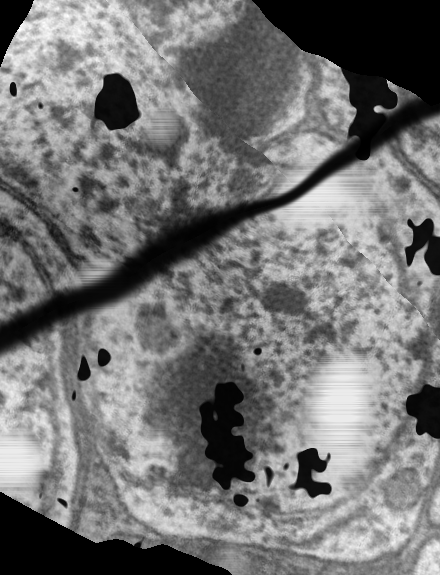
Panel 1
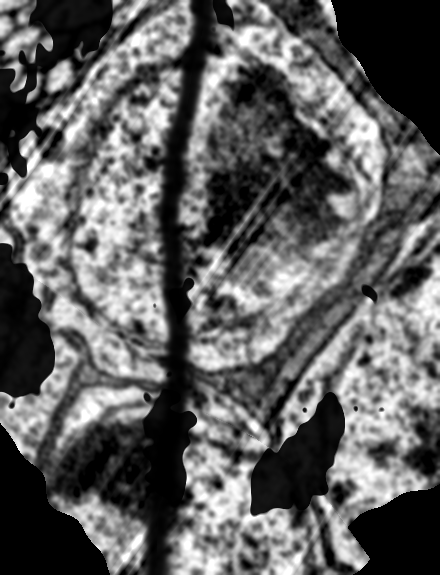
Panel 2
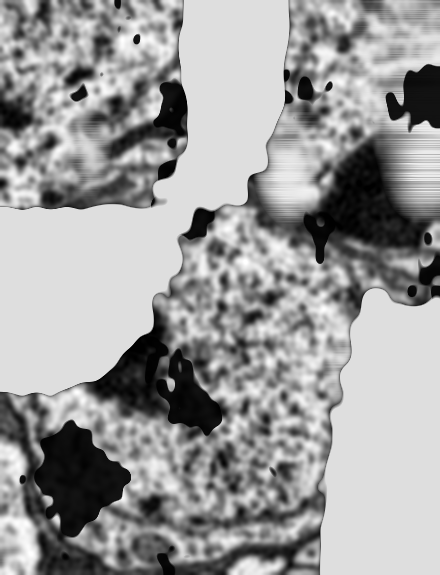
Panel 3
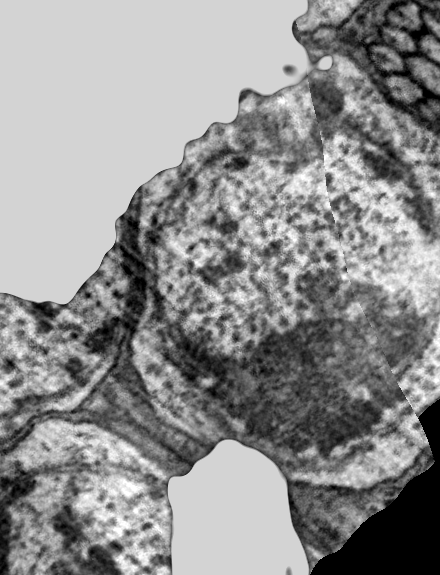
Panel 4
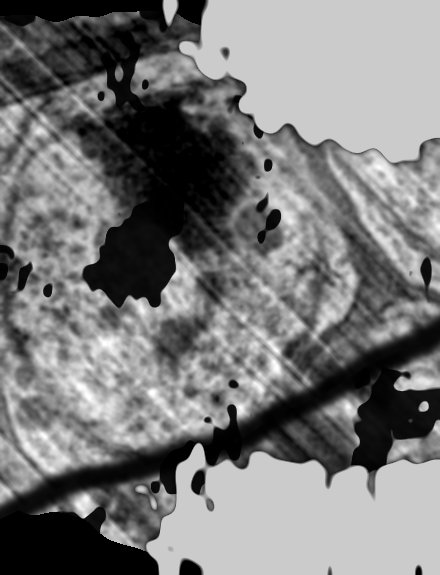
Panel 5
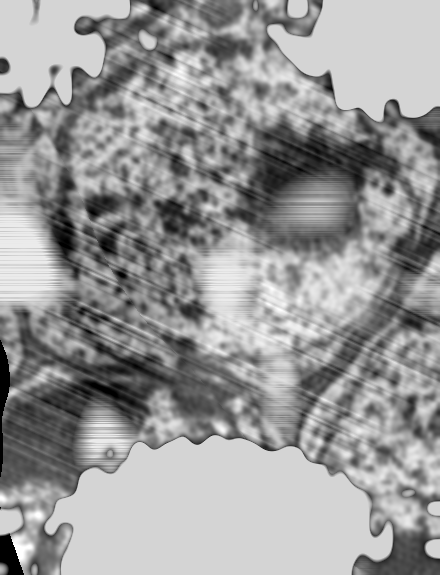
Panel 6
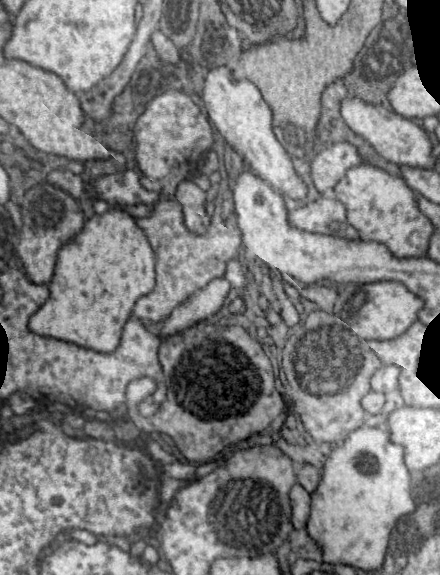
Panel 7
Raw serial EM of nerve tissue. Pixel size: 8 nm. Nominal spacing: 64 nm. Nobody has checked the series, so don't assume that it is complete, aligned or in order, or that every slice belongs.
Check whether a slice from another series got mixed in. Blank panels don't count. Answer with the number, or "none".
7

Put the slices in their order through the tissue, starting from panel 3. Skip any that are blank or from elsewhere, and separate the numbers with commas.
3, 6, 1, 5, 2, 4

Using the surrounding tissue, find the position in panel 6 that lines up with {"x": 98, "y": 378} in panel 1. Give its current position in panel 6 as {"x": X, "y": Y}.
{"x": 369, "y": 288}

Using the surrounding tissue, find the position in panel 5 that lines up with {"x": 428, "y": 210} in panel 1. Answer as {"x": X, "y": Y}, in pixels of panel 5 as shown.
{"x": 50, "y": 464}

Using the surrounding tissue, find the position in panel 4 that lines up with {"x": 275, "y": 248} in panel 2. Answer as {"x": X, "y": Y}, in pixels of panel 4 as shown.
{"x": 260, "y": 401}

